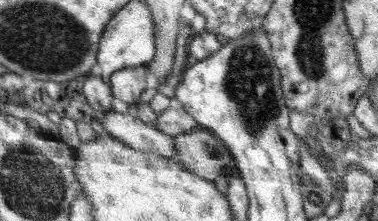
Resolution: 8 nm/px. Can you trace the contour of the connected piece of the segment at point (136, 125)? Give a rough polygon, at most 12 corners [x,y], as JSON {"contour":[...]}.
{"contour":[[121,111],[104,113],[110,137],[175,158],[174,139]]}

